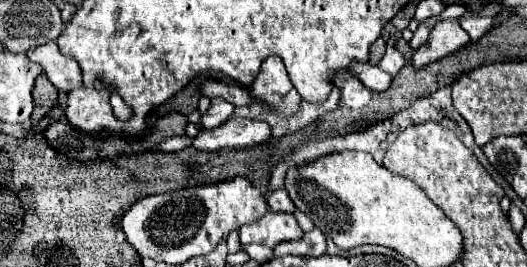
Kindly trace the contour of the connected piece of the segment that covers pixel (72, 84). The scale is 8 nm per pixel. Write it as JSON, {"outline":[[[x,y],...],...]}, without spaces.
{"outline":[[[49,41],[45,45],[29,49],[27,57],[33,63],[39,63],[43,67],[45,77],[59,91],[77,89],[77,85],[81,85],[81,69],[79,69],[79,65],[73,59],[67,59],[65,55],[61,55],[55,41]]]}

